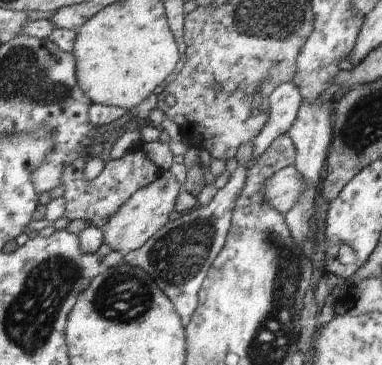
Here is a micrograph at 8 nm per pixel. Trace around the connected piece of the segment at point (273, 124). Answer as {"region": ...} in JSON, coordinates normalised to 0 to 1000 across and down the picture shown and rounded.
{"region":[[[767,225],[736,230],[707,263],[707,312],[696,345],[662,389],[662,416],[652,452],[691,422],[720,375],[746,370],[775,334],[793,271],[788,241]]]}

